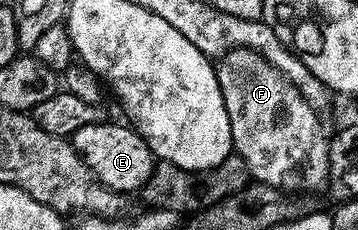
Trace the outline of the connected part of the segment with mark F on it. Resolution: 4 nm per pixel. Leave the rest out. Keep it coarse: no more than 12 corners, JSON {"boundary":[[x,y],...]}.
{"boundary":[[253,49],[214,65],[249,178],[288,195],[328,184],[329,138]]}

